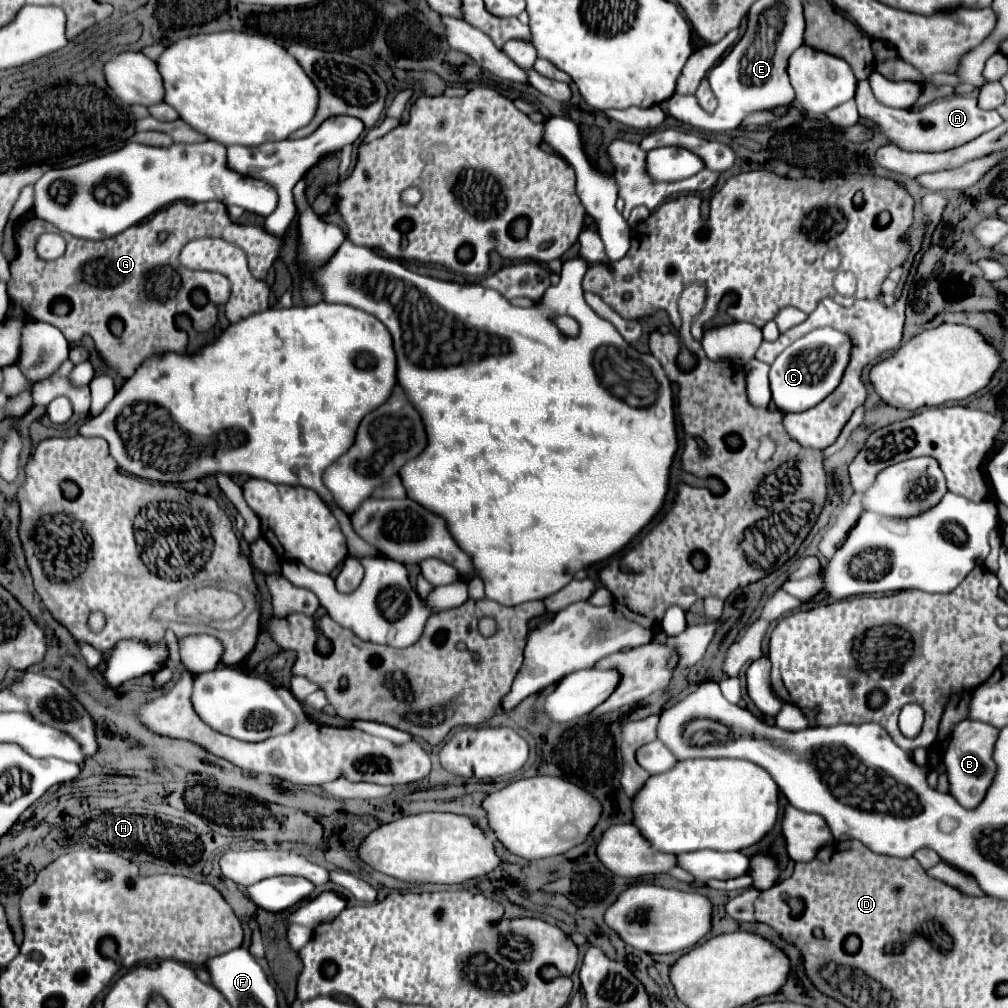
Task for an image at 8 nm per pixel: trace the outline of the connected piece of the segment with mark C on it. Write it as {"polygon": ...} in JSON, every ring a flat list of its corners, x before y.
{"polygon":[[816,328,792,342,770,368,772,402,782,412,804,412,820,404,840,384,850,362,852,338,836,328]]}

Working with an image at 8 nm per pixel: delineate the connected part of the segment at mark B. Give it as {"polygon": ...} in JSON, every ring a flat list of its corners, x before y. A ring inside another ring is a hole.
{"polygon":[[962,720,956,724,948,748,946,748,946,772,950,782,950,794,964,806,964,808,976,808,982,798,986,796,986,790,990,788,994,776,996,776,996,762,992,758,994,744,998,738,998,730,994,726,988,726,978,720]]}

